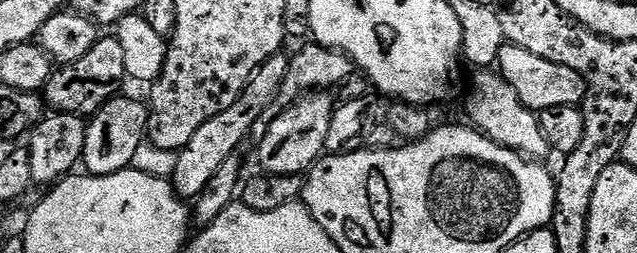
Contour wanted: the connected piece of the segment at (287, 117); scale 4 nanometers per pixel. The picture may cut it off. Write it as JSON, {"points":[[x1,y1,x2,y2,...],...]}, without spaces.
{"points":[[328,91,311,92,294,102,260,137,257,148,257,160,261,163,260,171,271,174,305,174,322,159,326,151,328,130,335,109,335,101]]}

